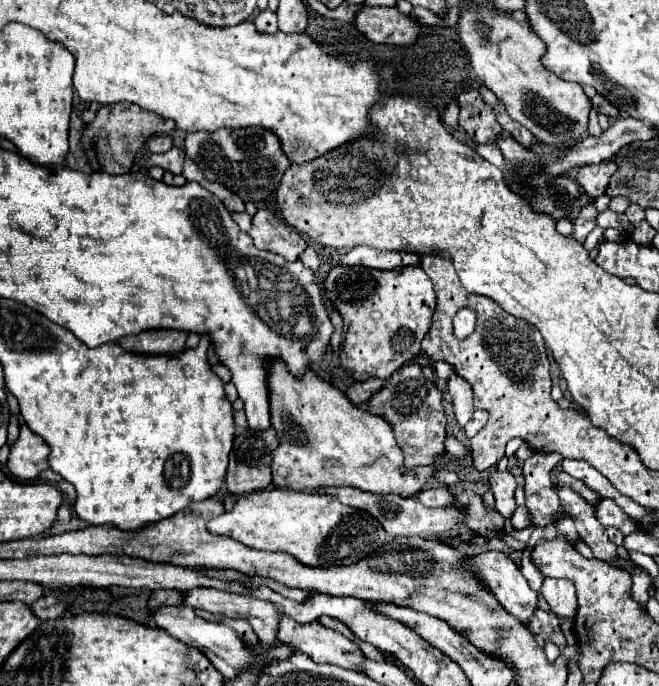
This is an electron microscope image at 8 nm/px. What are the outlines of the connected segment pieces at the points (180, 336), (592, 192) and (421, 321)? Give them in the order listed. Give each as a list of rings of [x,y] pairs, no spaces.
[[[153,328],[143,330],[133,336],[125,336],[119,344],[131,352],[143,354],[175,354],[185,348],[189,332],[185,330],[171,330],[171,328]]]
[[[611,160],[579,168],[577,182],[583,188],[583,192],[587,194],[587,200],[593,202],[597,196],[605,194],[609,178],[611,178],[613,172],[615,172],[615,162],[611,162]]]
[[[335,266],[329,270],[323,290],[327,300],[343,318],[343,342],[339,346],[341,366],[363,382],[365,378],[387,380],[397,368],[411,362],[419,350],[421,340],[427,334],[431,316],[435,312],[435,290],[429,276],[421,268],[397,268],[397,270],[373,270],[365,266]]]

